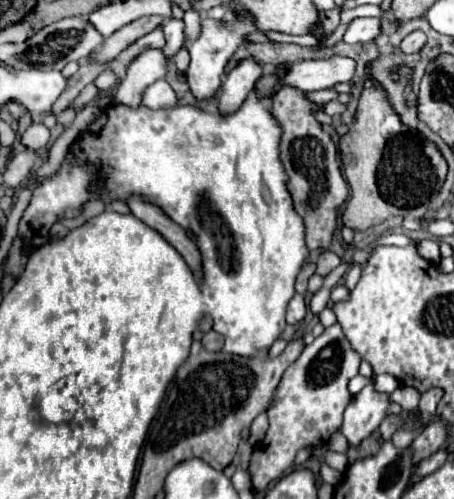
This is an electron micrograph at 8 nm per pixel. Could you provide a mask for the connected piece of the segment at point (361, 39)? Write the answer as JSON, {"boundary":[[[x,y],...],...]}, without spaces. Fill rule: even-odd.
{"boundary":[[[357,17],[349,23],[343,41],[345,43],[369,43],[381,35],[381,23],[377,17]]]}

